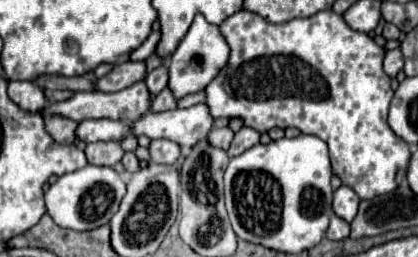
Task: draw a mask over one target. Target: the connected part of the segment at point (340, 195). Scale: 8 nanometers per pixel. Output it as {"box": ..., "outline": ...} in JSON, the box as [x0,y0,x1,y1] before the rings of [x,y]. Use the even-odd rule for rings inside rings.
{"box":[333,185,359,223],"outline":[[[341,185],[337,191],[335,191],[335,197],[333,197],[333,211],[337,217],[345,219],[347,223],[351,223],[355,219],[355,213],[357,213],[357,207],[359,207],[359,197],[353,189]]]}

